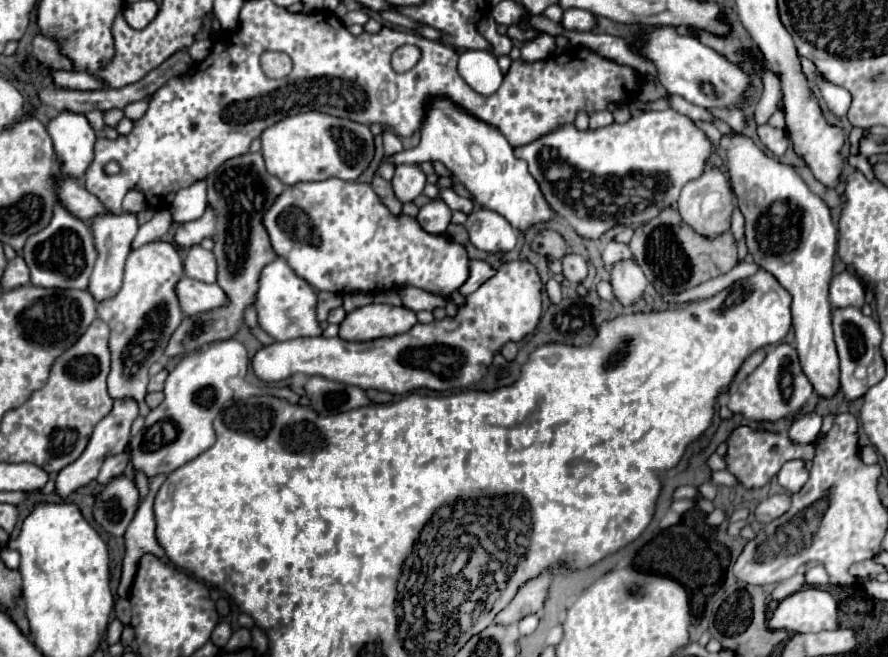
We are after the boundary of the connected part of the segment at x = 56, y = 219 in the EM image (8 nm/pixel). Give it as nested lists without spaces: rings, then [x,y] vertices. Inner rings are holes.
[[[58,200],[54,206],[54,216],[50,224],[26,240],[22,248],[22,258],[30,270],[30,282],[34,286],[88,290],[88,280],[90,280],[94,262],[98,258],[98,250],[94,250],[94,238],[92,238],[90,226],[84,224],[74,214],[70,214]]]

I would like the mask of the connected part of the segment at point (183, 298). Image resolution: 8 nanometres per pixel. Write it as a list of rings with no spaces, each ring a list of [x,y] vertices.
[[[186,276],[178,280],[176,294],[178,294],[178,302],[182,306],[182,312],[188,316],[214,310],[228,302],[226,294],[222,292],[222,288],[218,284],[206,284],[206,282],[186,278]]]

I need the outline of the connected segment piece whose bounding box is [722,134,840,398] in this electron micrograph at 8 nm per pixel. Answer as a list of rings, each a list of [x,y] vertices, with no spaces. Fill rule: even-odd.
[[[738,134],[734,138],[724,136],[722,148],[728,152],[728,174],[734,188],[734,194],[738,198],[738,208],[744,214],[744,228],[746,228],[746,246],[752,254],[754,262],[770,272],[790,294],[792,294],[792,326],[796,332],[796,350],[800,356],[800,364],[804,374],[808,376],[810,384],[814,386],[816,394],[820,398],[832,398],[840,386],[838,386],[838,354],[834,346],[832,336],[832,322],[830,322],[830,300],[828,300],[828,284],[832,278],[832,262],[836,254],[836,238],[838,230],[832,222],[830,210],[824,204],[824,200],[814,194],[808,184],[800,178],[794,166],[782,164],[774,160],[772,156],[764,154],[750,138]]]

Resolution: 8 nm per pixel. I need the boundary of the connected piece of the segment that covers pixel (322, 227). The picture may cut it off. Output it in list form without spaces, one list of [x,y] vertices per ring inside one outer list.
[[[328,178],[322,182],[298,182],[286,186],[264,214],[262,224],[270,236],[274,252],[312,288],[334,294],[348,292],[382,292],[396,286],[418,286],[432,294],[452,294],[468,278],[468,256],[464,246],[446,236],[432,236],[420,228],[416,218],[392,216],[374,194],[370,184]]]

